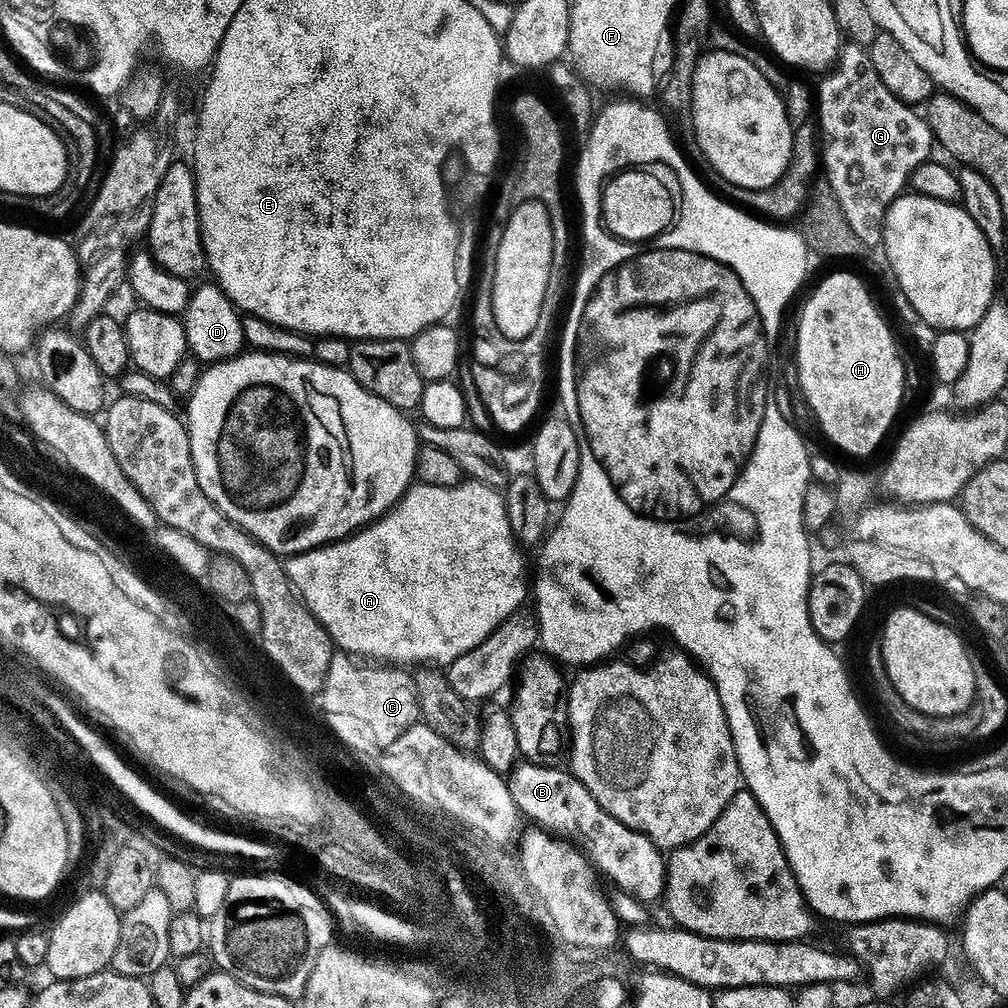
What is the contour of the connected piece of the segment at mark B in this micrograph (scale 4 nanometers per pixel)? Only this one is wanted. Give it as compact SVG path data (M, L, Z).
M524 762L524 765L510 776L510 787L514 802L520 808L521 817L533 820L544 828L552 828L556 836L577 844L579 850L592 862L597 873L609 876L622 891L644 904L652 904L655 900L663 901L668 886L669 865L666 863L666 856L661 849L657 848L648 837L641 832L635 832L618 822L609 814L604 807L596 800L591 790L585 786L579 778L568 772L559 772L559 767L545 766L540 762Z

